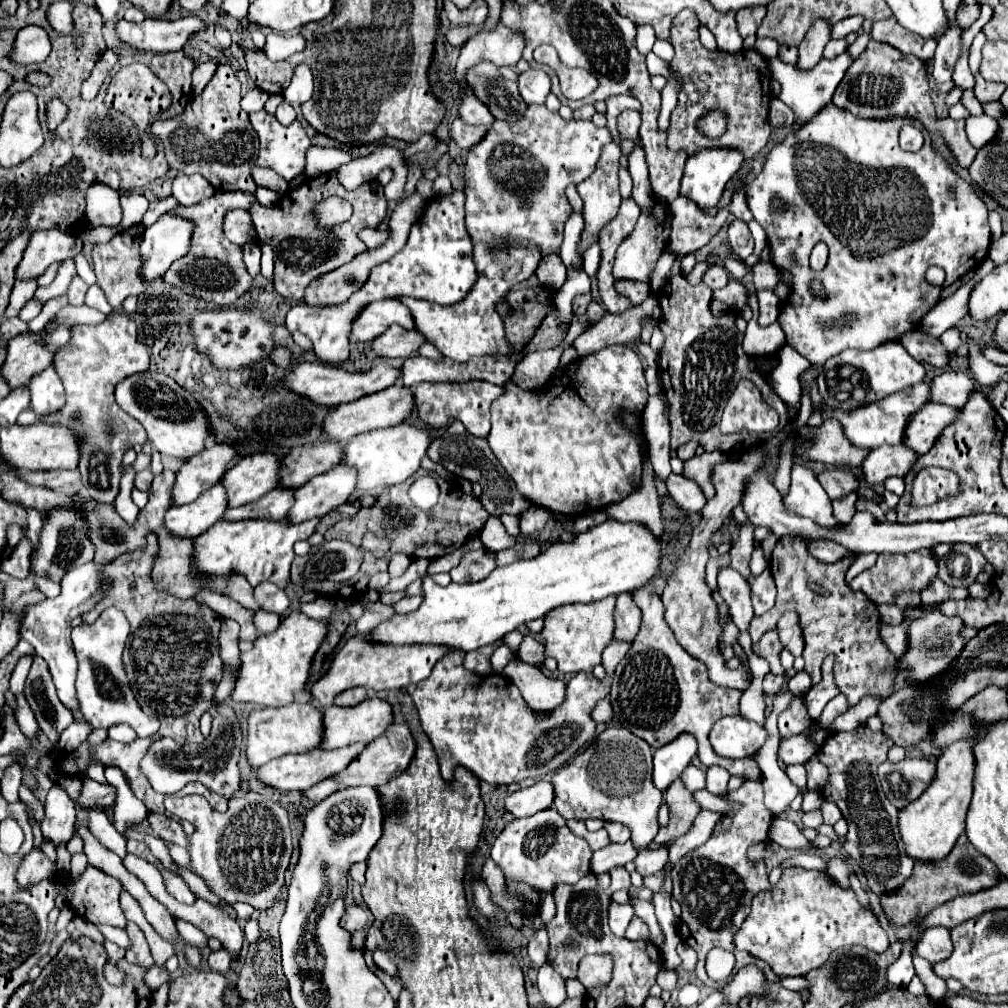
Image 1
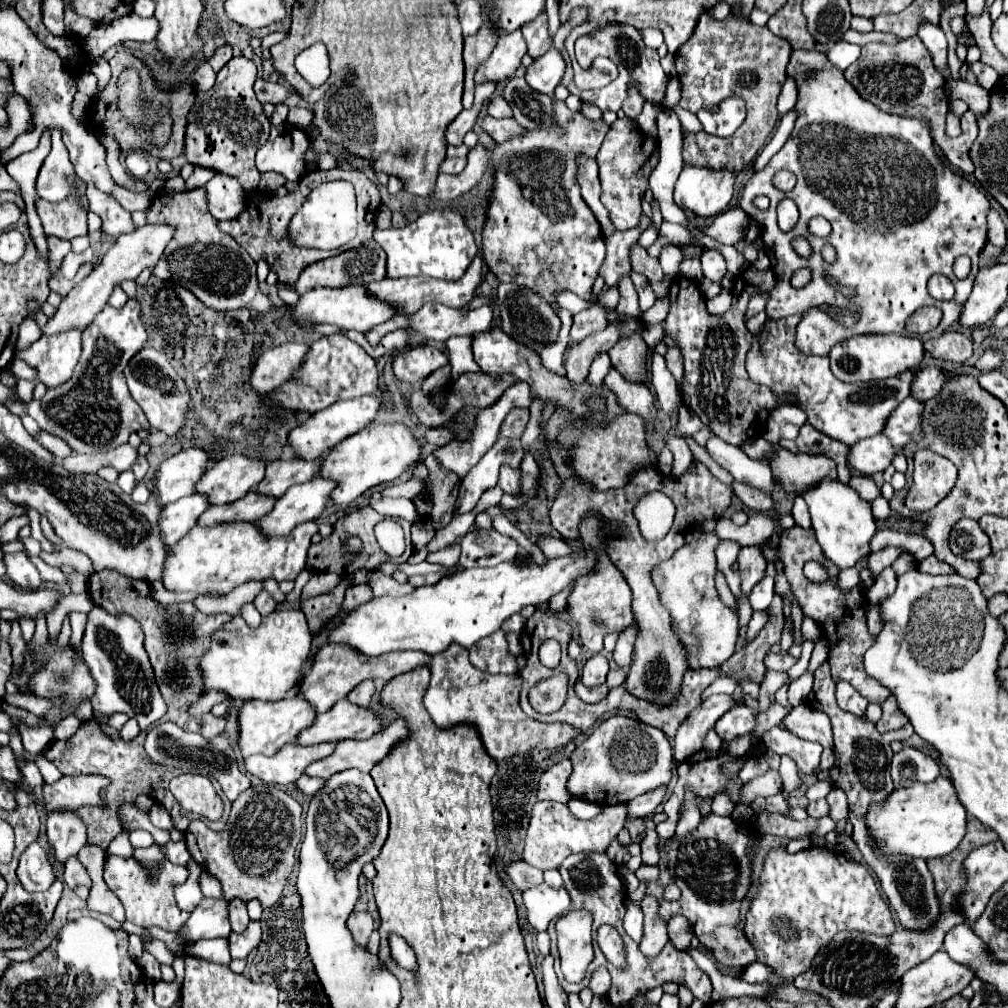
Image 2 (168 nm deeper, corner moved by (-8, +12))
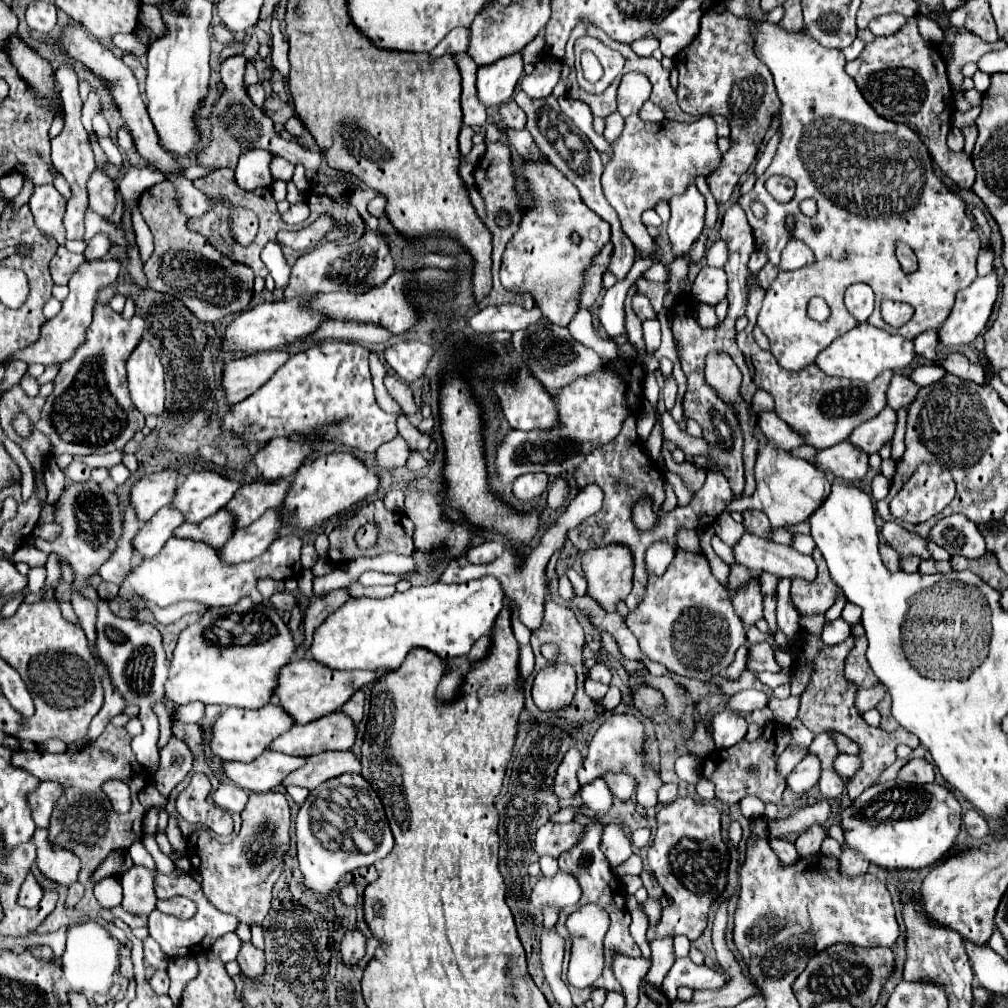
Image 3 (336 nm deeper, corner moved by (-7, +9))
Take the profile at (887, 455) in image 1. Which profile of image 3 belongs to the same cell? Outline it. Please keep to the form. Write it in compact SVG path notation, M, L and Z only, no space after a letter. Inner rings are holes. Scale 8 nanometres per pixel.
M840 442L836 446L818 450L812 464L816 464L816 468L820 468L820 472L824 474L832 472L836 478L852 482L862 480L868 472L868 454L848 442Z

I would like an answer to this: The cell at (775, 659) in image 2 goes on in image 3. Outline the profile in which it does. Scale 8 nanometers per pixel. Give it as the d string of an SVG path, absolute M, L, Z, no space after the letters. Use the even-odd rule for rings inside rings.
M758 642L748 646L748 670L752 672L780 672L780 666L774 660L770 642Z

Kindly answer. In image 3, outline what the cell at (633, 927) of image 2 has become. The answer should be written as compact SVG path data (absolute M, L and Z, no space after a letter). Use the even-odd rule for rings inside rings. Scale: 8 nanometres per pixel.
M664 936L662 940L654 940L650 944L652 948L652 966L648 972L648 980L650 984L660 986L666 972L672 968L674 964L674 936Z

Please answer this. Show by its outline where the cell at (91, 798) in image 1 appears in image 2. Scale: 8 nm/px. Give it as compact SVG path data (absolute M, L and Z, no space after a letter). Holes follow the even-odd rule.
M73 775L73 777L61 777L59 781L45 785L43 787L43 801L47 803L49 811L55 809L79 809L83 805L95 805L99 799L99 789L107 787L109 779L105 779L103 775Z

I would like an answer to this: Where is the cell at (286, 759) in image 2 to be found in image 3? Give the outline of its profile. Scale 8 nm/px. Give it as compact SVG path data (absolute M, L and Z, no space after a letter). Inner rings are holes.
M270 750L252 762L224 762L222 772L230 782L248 792L270 792L280 788L282 780L300 766L304 766L304 758Z

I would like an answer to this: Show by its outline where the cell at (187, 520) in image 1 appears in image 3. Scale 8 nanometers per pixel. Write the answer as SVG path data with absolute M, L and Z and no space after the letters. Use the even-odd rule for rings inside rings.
M164 506L162 510L158 510L154 514L152 520L144 522L142 528L138 530L138 534L132 540L132 548L140 558L152 558L156 556L162 546L166 544L166 540L172 536L172 532L184 522L184 516L172 508L172 506Z

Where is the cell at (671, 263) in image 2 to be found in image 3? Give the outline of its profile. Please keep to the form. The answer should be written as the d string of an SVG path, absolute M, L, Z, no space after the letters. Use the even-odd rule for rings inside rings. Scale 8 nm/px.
M628 116L622 136L612 144L614 158L608 162L602 174L602 190L606 200L620 216L624 234L632 244L646 254L660 254L658 246L646 246L646 228L640 216L648 208L656 208L658 202L670 202L676 194L684 194L698 176L708 178L722 160L722 152L716 144L716 124L710 116L702 116L692 124L676 120L646 122L640 116Z

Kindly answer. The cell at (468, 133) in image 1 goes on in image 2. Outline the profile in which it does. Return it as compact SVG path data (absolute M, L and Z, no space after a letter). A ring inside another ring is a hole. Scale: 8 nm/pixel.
M485 117L483 119L483 131L487 133L487 135L491 135L497 143L503 143L505 139L509 139L509 137L515 137L515 135L521 135L525 129L513 119L513 117L509 117L509 119L493 119L493 117Z

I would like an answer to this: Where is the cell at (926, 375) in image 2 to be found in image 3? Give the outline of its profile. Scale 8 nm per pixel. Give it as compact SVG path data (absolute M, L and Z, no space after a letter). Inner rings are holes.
M894 374L892 376L892 382L888 386L888 406L892 410L898 410L902 406L908 406L912 404L912 400L916 398L918 394L918 386L904 374Z

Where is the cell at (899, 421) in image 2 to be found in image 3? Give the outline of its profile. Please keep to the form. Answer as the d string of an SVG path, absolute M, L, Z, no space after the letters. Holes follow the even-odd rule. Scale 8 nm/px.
M888 406L876 416L864 422L864 426L858 426L852 432L852 438L848 438L848 444L864 450L866 454L878 452L884 442L892 440L896 428L896 410L890 410Z

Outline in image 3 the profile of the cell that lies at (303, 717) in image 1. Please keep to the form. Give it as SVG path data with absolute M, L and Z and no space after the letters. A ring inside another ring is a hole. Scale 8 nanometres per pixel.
M268 704L258 710L240 710L240 708L226 708L218 720L212 726L212 736L210 736L210 750L214 756L218 756L224 762L238 760L238 762L250 762L258 758L272 738L284 734L292 726L292 718L278 706L278 704Z

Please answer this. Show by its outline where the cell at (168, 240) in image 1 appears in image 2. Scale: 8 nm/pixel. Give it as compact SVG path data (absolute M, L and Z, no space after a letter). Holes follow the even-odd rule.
M149 223L145 227L139 227L131 235L121 235L117 243L105 253L101 263L95 265L91 275L85 277L81 283L77 283L77 287L73 287L73 291L69 291L69 295L61 301L61 305L57 307L57 313L49 317L49 321L43 327L39 327L41 335L59 335L69 329L83 331L85 327L89 327L95 315L107 305L107 299L113 287L125 279L137 279L143 269L153 269L157 265L157 259L161 259L165 247L169 245L171 237L173 237L173 227L169 227L167 223L161 223L161 225Z

